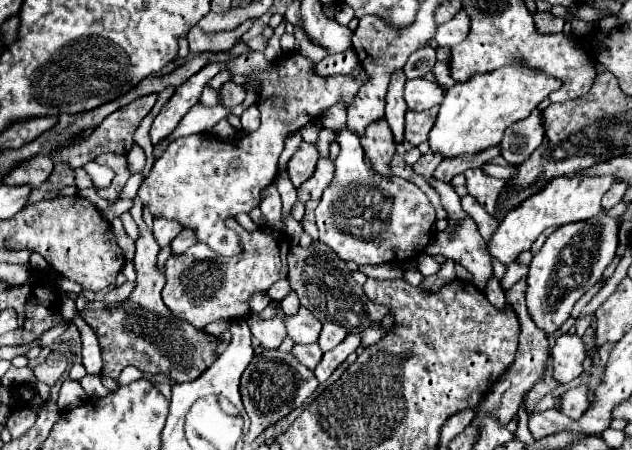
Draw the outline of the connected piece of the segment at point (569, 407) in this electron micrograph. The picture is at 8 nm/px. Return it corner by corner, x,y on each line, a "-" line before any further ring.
579,385
575,389
569,389
561,397
561,411
567,413
571,419
577,419
585,413
585,407
589,407
589,397
587,397
587,387

